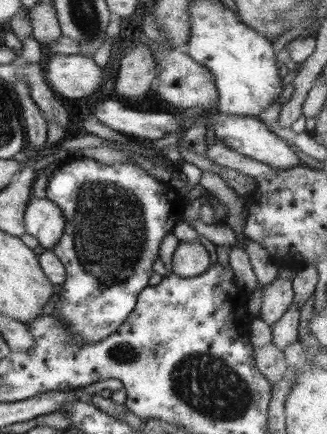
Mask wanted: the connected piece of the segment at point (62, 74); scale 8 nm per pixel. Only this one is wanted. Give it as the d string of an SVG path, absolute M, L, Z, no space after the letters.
M55 53L43 62L45 78L62 99L81 99L101 89L104 68L85 55Z

